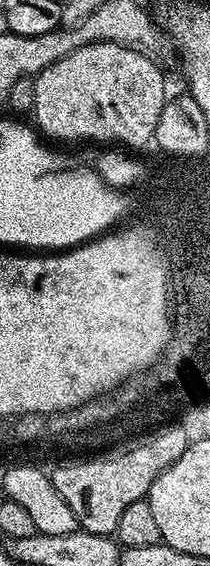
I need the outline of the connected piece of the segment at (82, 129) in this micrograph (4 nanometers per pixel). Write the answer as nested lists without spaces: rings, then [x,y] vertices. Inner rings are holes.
[[[99,41],[98,43],[90,43],[86,47],[78,47],[73,53],[66,55],[58,63],[54,63],[50,67],[46,67],[41,73],[36,74],[34,78],[34,107],[31,112],[31,116],[33,118],[36,117],[36,121],[34,120],[35,128],[52,143],[57,143],[56,141],[111,143],[116,147],[127,147],[132,151],[140,151],[136,149],[142,148],[147,141],[149,143],[153,140],[156,124],[158,123],[159,116],[166,102],[166,95],[164,95],[164,73],[156,64],[157,62],[153,60],[153,58],[148,57],[145,53],[139,53],[126,45],[110,43],[109,41]]]

